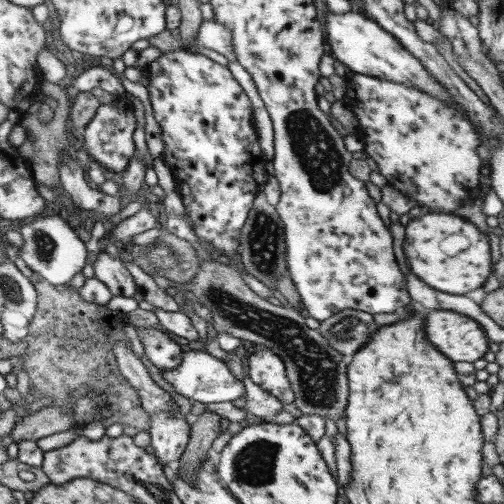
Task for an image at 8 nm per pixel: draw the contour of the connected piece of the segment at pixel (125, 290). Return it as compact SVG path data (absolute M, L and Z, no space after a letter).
M100 252L93 265L95 277L108 286L112 296L132 298L140 294L140 289L122 262L122 258Z

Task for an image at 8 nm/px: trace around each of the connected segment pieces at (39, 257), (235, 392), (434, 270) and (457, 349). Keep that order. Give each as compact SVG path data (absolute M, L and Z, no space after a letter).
M58 215L38 216L26 222L20 232L24 239L20 256L34 273L53 285L66 285L77 272L82 272L87 259L86 244L76 231Z
M186 349L182 352L182 362L162 376L174 386L178 394L188 397L191 401L212 404L212 402L232 402L245 394L245 384L232 375L226 363L205 350Z
M423 212L410 220L406 226L404 254L410 270L430 284L430 288L448 294L466 294L486 282L492 270L490 244L486 234L482 234L470 221L450 213Z
M436 310L426 314L426 338L453 362L474 362L489 351L489 340L478 322L450 312Z

